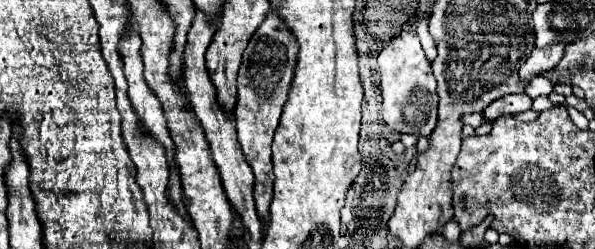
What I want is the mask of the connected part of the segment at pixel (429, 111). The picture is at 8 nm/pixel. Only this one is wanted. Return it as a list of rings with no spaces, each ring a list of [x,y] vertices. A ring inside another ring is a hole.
[[[405,31],[391,39],[379,53],[377,65],[381,71],[381,115],[389,129],[411,135],[431,135],[437,123],[437,91],[431,63],[427,61],[415,31]]]

